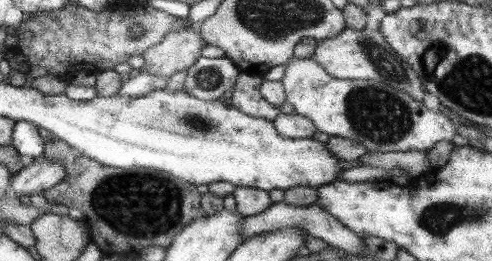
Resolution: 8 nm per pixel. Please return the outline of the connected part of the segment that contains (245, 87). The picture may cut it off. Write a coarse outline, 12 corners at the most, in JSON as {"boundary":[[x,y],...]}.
{"boundary":[[239,72],[231,106],[273,121],[279,110],[261,97],[259,76]]}

